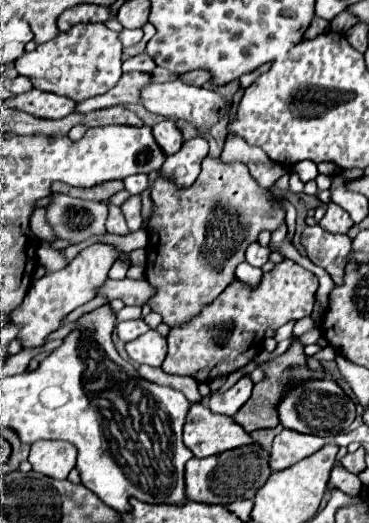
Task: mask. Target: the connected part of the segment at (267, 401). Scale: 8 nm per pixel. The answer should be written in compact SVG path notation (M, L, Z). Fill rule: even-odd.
M293 340L291 346L289 346L289 350L287 350L283 356L277 356L275 360L263 364L263 370L267 372L267 378L265 378L263 382L259 382L259 384L253 386L251 398L241 406L241 410L237 410L237 414L231 416L239 426L245 428L245 432L253 432L253 430L259 430L259 428L273 428L273 426L279 424L279 418L277 418L277 410L275 410L275 408L277 408L277 404L279 404L279 398L283 398L285 390L287 390L291 384L295 384L295 382L299 382L299 380L303 380L303 378L305 378L305 380L307 380L307 378L325 378L325 376L319 376L319 374L315 374L315 372L311 372L311 370L307 368L307 358L303 353L303 348L304 346L299 340ZM289 366L295 368L295 370L293 370L293 376L283 376L283 370L289 368Z

